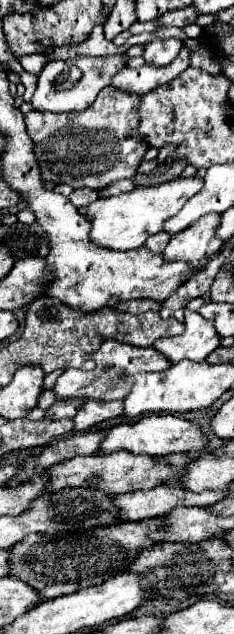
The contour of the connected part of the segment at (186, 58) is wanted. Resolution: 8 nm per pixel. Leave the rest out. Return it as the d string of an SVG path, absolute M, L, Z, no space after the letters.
M183 47L173 63L163 65L163 67L145 65L141 69L125 67L123 71L119 71L119 75L115 75L111 85L117 87L117 89L123 89L123 91L131 91L131 93L141 93L143 95L143 93L153 91L155 87L165 85L165 83L173 81L175 77L179 77L191 65L189 61L191 61L189 49Z

